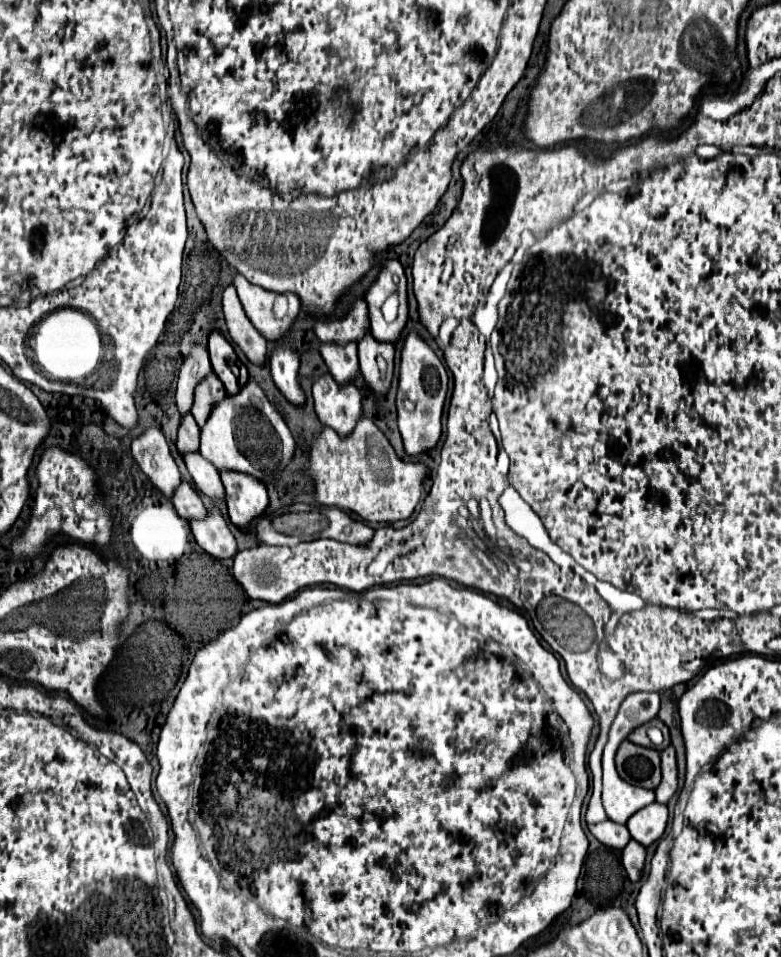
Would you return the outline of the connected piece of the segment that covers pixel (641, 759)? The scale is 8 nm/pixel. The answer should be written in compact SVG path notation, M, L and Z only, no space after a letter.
M624 740L616 752L616 768L634 786L654 790L660 784L660 752L656 748L642 748Z

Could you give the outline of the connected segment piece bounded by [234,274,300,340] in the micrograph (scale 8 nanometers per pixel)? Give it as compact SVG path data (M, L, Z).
M242 274L234 276L234 286L238 290L238 298L252 320L252 324L260 330L266 340L278 340L292 326L294 318L300 310L298 294L286 292L270 292L260 286L244 280Z

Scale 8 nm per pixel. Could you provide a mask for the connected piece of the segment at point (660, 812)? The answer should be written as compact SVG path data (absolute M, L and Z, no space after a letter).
M652 802L634 816L630 816L626 826L634 840L638 840L642 846L650 846L664 834L666 822L668 822L668 808L664 804Z

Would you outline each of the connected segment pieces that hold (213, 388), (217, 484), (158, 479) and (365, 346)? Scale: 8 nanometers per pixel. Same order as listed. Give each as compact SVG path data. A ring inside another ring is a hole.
M210 372L210 376L206 376L206 380L202 380L198 384L198 388L194 390L194 404L192 404L192 416L196 418L196 422L200 426L204 426L212 406L222 400L222 396L226 394L224 384L218 380L218 376L214 372Z
M184 452L184 462L194 480L194 486L202 494L210 498L224 498L224 486L218 470L214 470L212 464L208 464L208 460L200 452Z
M148 426L138 438L132 440L132 456L152 484L168 498L180 484L180 470L170 454L168 440L160 426Z
M366 332L362 340L358 340L358 358L360 358L360 372L368 382L368 386L376 394L386 394L394 372L394 346L390 342L380 342L370 332ZM380 360L384 360L386 364L384 374L378 366Z

